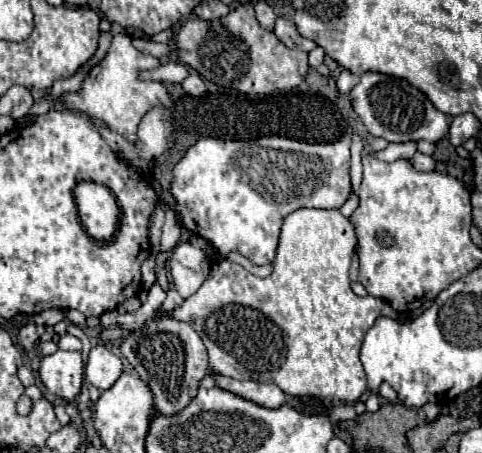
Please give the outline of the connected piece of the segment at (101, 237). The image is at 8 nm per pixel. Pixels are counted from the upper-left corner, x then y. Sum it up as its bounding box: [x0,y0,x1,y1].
[75,183,121,243]

